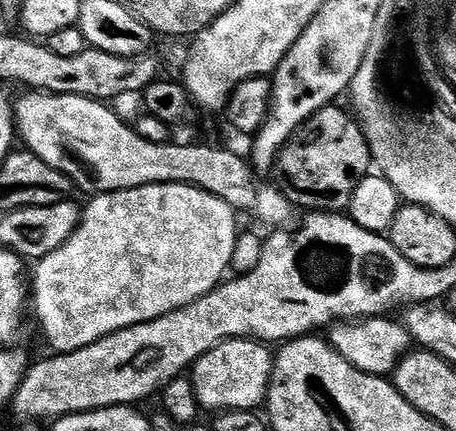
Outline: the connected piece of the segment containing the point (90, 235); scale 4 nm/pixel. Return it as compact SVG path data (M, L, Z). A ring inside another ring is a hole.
M157 183L156 185L137 186L136 189L109 191L106 194L93 196L85 206L81 225L68 242L61 246L56 253L39 260L36 264L36 275L32 277L32 305L40 321L40 327L47 343L53 348L55 354L78 352L95 344L112 333L130 328L132 325L144 324L148 321L159 319L170 312L194 303L201 296L219 286L225 278L224 273L229 272L235 255L235 243L240 234L240 226L236 218L238 213L222 198L200 190L198 187L184 185L183 183Z

